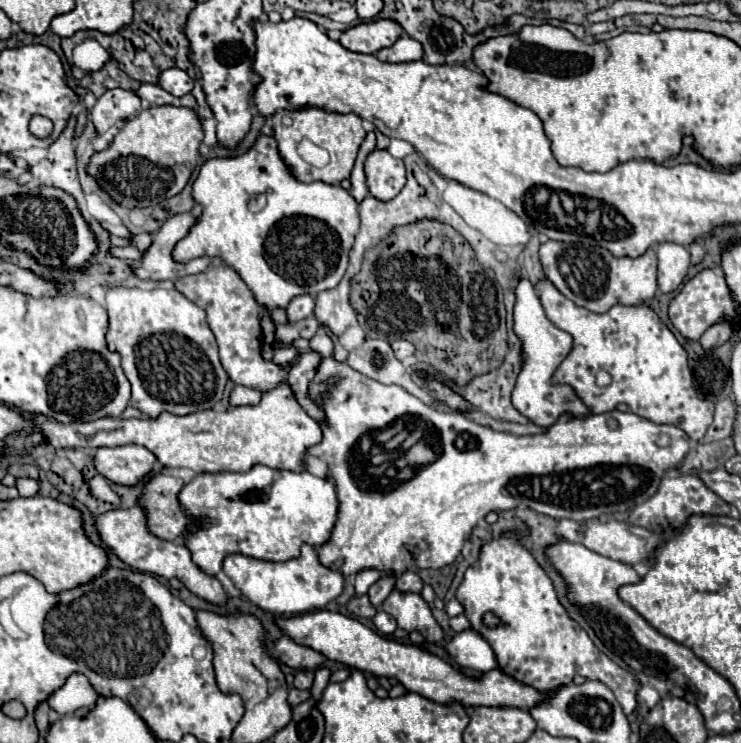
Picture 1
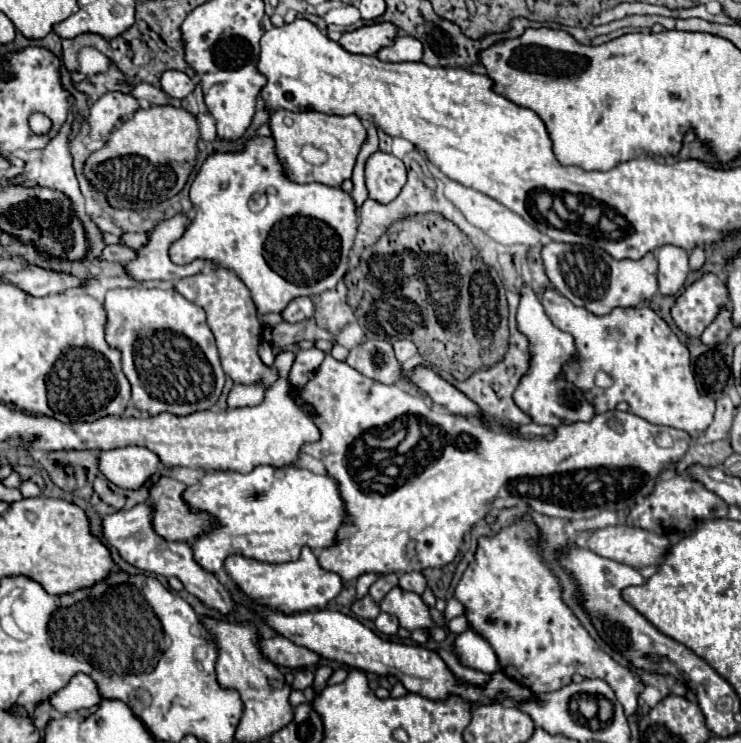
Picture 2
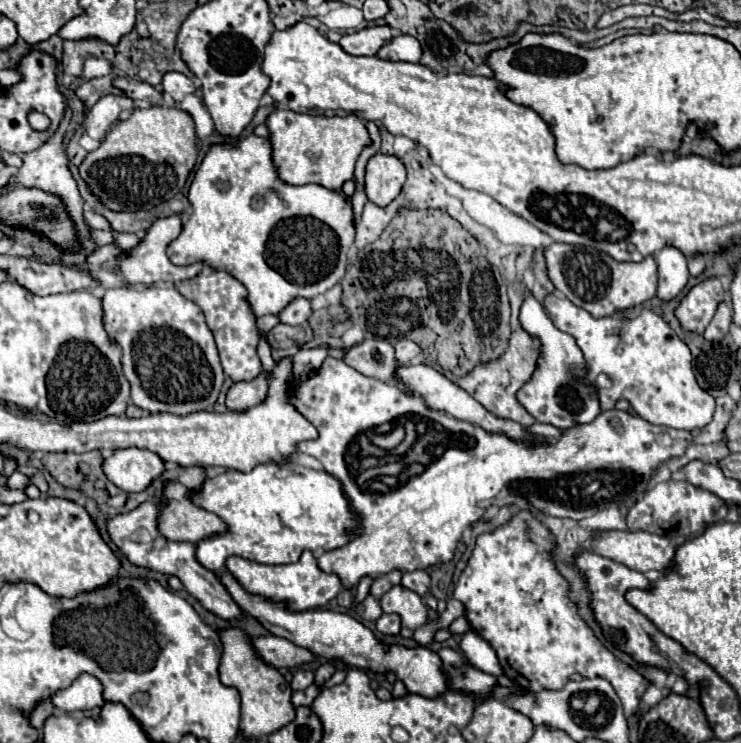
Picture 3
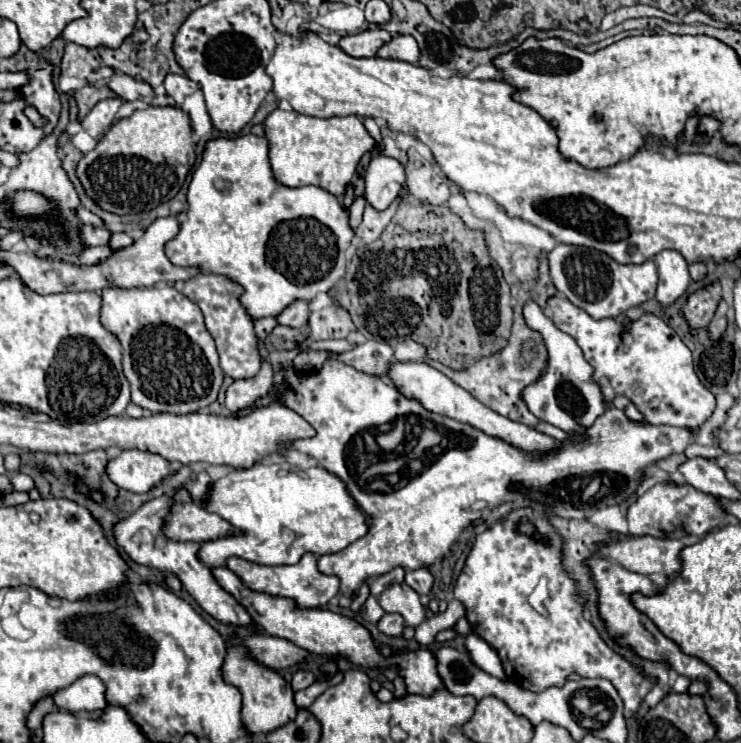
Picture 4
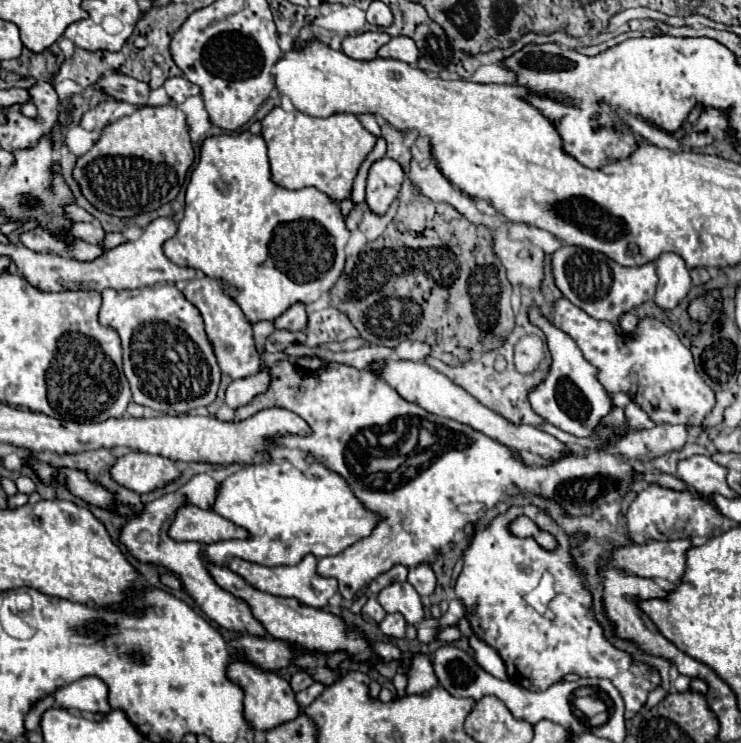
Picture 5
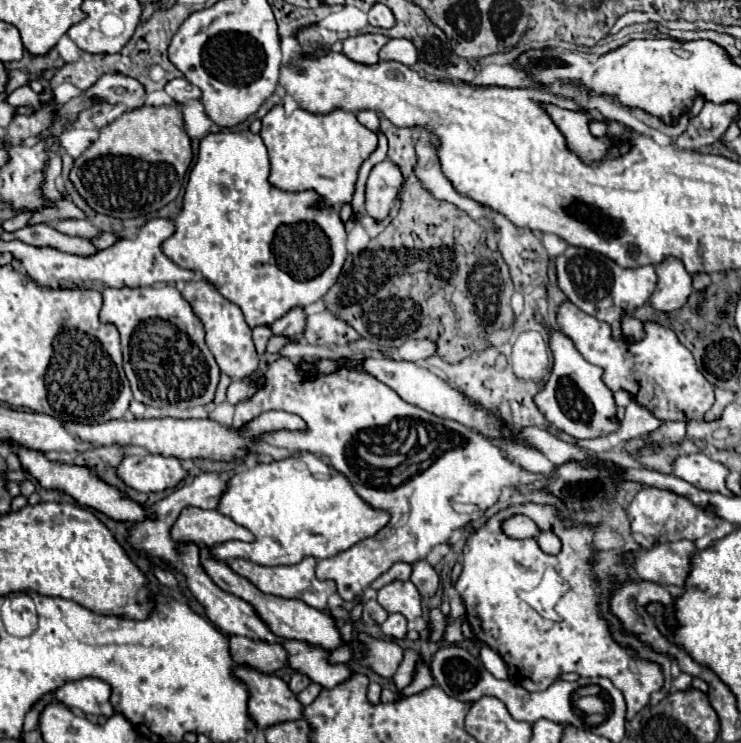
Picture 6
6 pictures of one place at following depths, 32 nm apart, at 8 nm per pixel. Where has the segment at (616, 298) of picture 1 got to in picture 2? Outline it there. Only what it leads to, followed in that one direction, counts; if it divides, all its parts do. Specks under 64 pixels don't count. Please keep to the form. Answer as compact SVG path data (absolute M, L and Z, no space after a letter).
M550 242L542 248L542 258L552 286L572 304L586 308L596 316L610 314L614 308L636 308L650 300L658 290L658 264L652 252L640 260L614 260L602 248Z

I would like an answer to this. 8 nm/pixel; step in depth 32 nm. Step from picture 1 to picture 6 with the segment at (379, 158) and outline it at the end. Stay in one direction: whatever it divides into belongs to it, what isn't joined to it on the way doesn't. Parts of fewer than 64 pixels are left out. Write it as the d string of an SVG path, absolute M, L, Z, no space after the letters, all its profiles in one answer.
M380 162L372 168L366 182L366 212L376 222L388 218L392 202L402 186L402 174L392 162Z

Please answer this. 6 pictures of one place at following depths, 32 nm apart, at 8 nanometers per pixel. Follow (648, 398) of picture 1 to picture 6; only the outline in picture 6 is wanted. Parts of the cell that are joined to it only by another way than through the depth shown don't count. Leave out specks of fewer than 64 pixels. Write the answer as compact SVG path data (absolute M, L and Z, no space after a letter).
M566 302L566 304L560 306L560 310L558 310L558 326L574 342L576 350L590 364L596 364L596 366L604 368L604 382L614 392L620 390L620 388L628 390L638 404L642 404L644 408L648 408L662 422L664 420L684 420L684 422L688 422L688 420L702 420L704 414L712 408L712 404L714 404L714 388L712 388L712 384L698 370L698 366L694 362L694 356L690 354L690 350L686 350L678 342L678 338L676 338L676 334L672 330L668 330L668 328L664 328L660 324L654 324L654 322L646 322L644 324L646 338L642 342L630 342L626 338L614 340L612 338L612 332L610 332L610 326L606 322L600 322L594 316L582 312L572 302Z

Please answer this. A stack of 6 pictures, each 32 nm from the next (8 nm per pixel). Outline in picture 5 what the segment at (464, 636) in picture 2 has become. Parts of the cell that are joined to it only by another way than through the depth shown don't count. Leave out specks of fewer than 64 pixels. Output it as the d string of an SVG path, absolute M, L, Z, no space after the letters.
M472 636L470 638L470 646L474 648L474 652L476 652L476 662L486 670L486 672L490 672L492 676L496 676L496 678L500 678L500 680L506 680L508 676L506 676L506 668L504 668L504 662L500 660L500 656L498 656L498 652L494 650L494 648L488 648L488 644L484 644L480 638L476 638L476 636Z

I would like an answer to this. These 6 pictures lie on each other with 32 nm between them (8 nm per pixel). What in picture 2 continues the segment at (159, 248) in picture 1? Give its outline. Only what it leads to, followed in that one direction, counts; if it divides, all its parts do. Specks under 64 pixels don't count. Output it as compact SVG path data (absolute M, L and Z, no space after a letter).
M176 214L172 218L166 218L162 222L158 222L154 226L154 230L148 232L148 244L144 244L142 248L136 250L136 258L126 262L124 264L124 272L128 278L136 280L136 282L154 282L154 280L170 280L170 282L176 282L176 280L182 280L182 278L188 278L188 276L194 276L198 272L202 272L202 268L206 266L204 260L194 260L192 264L186 264L186 266L176 266L170 262L168 258L168 248L172 242L176 242L182 234L184 234L184 228L188 224L188 218L186 214Z

